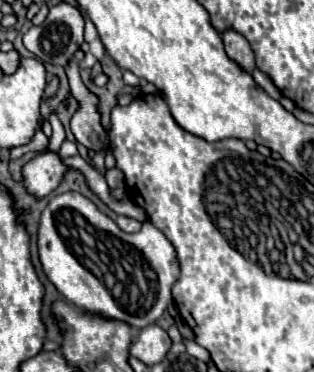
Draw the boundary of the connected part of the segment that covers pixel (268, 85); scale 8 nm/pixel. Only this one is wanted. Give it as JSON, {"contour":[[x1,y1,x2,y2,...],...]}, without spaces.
{"contour":[[256,68,256,70,254,70,254,74,252,74,252,78,256,80,256,84,258,84,258,86,268,94,268,96,272,96,274,100,280,100,280,96,282,96,282,94,280,94,280,90,272,84,272,80,270,80,266,74,262,74,262,72]]}

